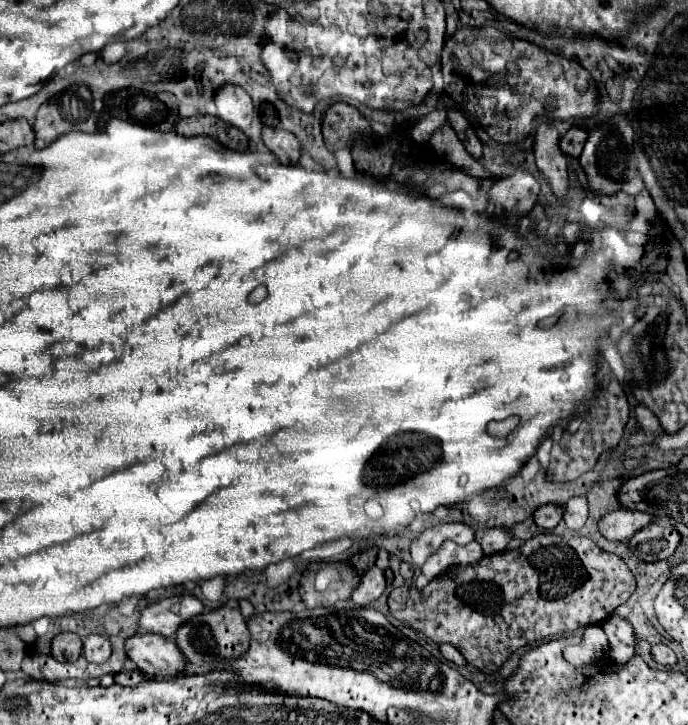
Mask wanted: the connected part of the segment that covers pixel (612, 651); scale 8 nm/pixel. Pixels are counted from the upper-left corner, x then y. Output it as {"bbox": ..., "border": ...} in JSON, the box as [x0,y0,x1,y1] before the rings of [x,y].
{"bbox":[601,616,635,664],"border":[[[611,616],[601,626],[609,638],[609,656],[617,664],[625,664],[635,652],[635,632],[633,626],[617,616]]]}

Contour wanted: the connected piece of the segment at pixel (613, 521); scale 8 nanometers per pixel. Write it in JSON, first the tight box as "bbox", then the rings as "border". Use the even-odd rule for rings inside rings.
{"bbox":[599,508,651,540],"border":[[[619,508],[619,510],[605,514],[599,520],[599,532],[607,540],[627,540],[637,530],[647,526],[649,520],[651,520],[651,516],[645,512],[633,512],[633,510]]]}

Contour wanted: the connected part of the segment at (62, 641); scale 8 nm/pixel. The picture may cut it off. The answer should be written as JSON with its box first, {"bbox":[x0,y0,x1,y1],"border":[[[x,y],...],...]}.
{"bbox":[51,632,81,662],"border":[[[61,632],[51,642],[51,656],[59,662],[75,662],[81,654],[81,638],[73,632]]]}

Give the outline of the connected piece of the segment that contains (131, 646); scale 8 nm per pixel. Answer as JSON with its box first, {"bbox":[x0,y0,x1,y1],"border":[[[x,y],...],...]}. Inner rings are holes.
{"bbox":[125,634,185,678],"border":[[[133,634],[125,640],[127,658],[151,678],[177,676],[185,668],[185,656],[173,638],[159,634]]]}

